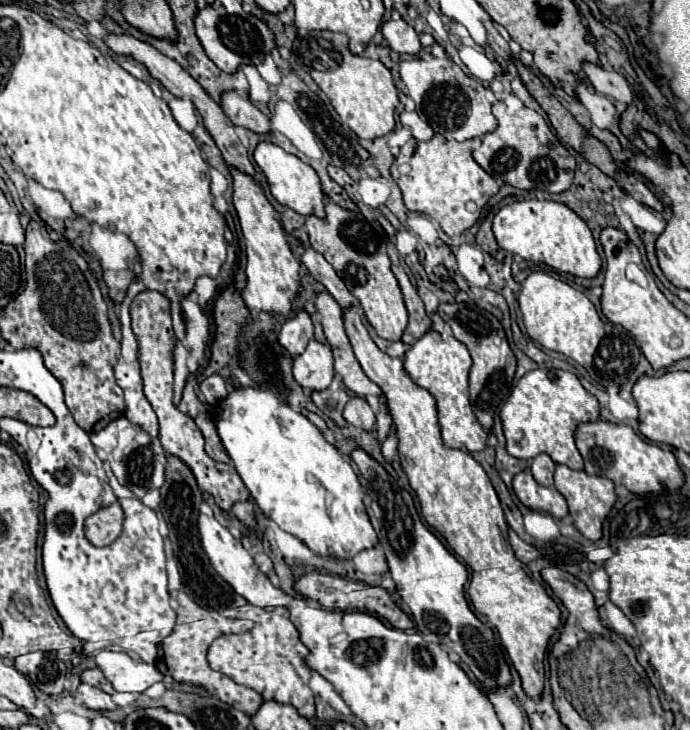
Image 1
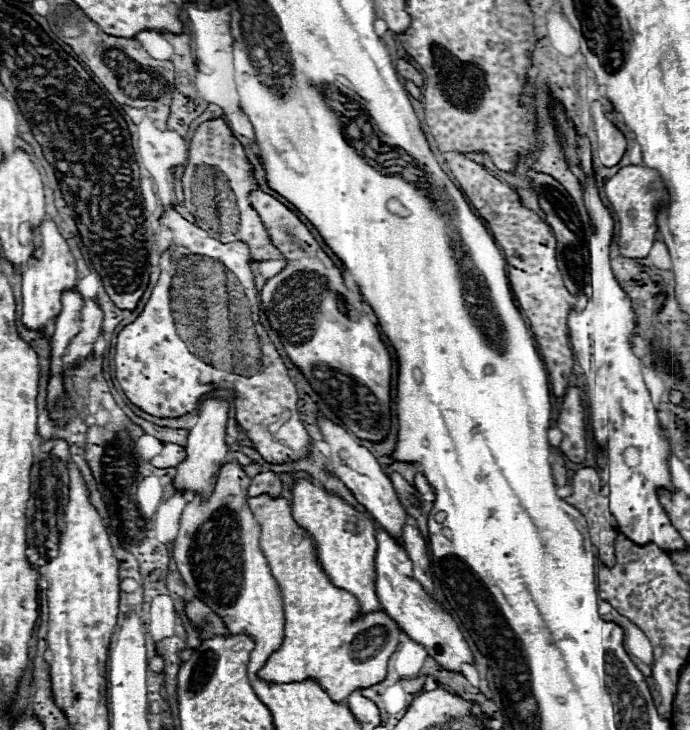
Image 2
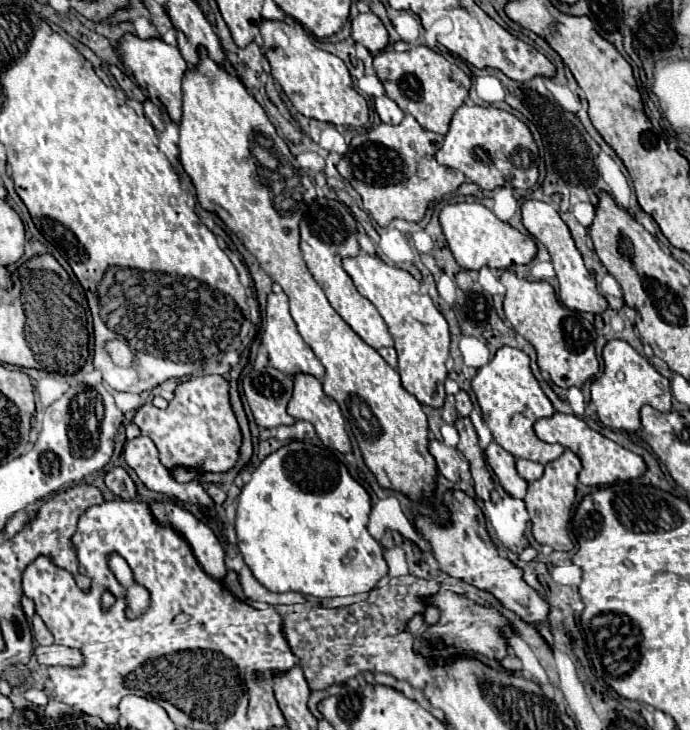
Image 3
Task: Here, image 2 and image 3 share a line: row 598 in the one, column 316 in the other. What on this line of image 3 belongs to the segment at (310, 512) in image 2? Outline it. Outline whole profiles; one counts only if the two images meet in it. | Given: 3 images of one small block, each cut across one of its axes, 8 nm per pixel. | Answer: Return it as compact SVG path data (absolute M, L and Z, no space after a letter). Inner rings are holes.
M284 292L270 294L270 298L268 298L268 304L266 304L266 330L262 334L262 346L266 348L268 360L270 360L270 364L276 370L280 370L284 374L290 374L290 376L312 374L314 378L322 380L324 366L314 356L314 352L310 350L310 346L302 340L302 336L298 334L296 324L294 324L292 316L290 316L290 310L288 310L288 298L286 298Z

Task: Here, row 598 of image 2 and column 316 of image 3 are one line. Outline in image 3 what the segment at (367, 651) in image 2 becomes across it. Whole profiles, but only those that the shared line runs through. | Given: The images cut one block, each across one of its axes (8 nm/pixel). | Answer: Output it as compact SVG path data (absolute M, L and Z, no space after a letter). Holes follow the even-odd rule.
M198 48L198 66L188 68L182 80L184 90L184 114L180 120L180 162L186 174L192 178L198 202L204 210L216 212L220 220L242 240L246 250L258 260L262 270L282 286L290 298L290 314L298 326L304 342L314 350L322 366L326 368L322 386L324 392L334 398L350 422L350 430L356 436L366 466L376 476L378 484L386 490L398 490L412 500L428 500L434 490L436 462L428 452L428 420L422 404L404 390L400 376L394 368L382 362L382 356L370 348L330 306L324 290L316 284L308 272L300 252L300 220L302 208L306 208L304 194L316 194L312 178L298 166L296 158L288 150L286 142L278 136L274 124L268 120L264 108L246 90L236 74L220 68L206 52Z

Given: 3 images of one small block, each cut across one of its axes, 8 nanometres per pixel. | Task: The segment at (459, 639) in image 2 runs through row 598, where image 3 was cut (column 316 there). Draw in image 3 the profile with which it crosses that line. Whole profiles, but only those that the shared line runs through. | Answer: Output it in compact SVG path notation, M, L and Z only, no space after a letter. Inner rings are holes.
M308 374L294 376L294 396L292 396L290 404L288 404L288 414L292 418L296 418L296 420L308 420L310 424L314 424L316 434L318 434L318 438L322 440L324 446L334 448L334 450L338 450L342 454L352 452L352 444L350 444L348 432L346 432L346 426L344 426L342 412L340 412L338 404L322 390L322 382L316 380L314 376L308 376Z

